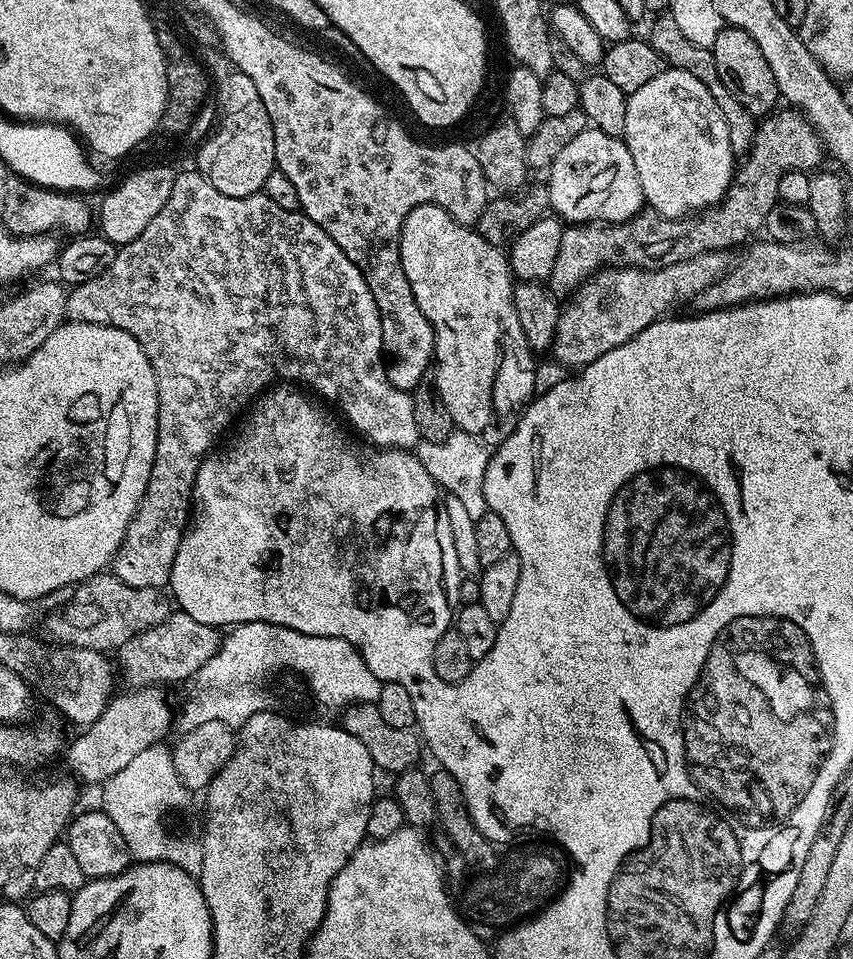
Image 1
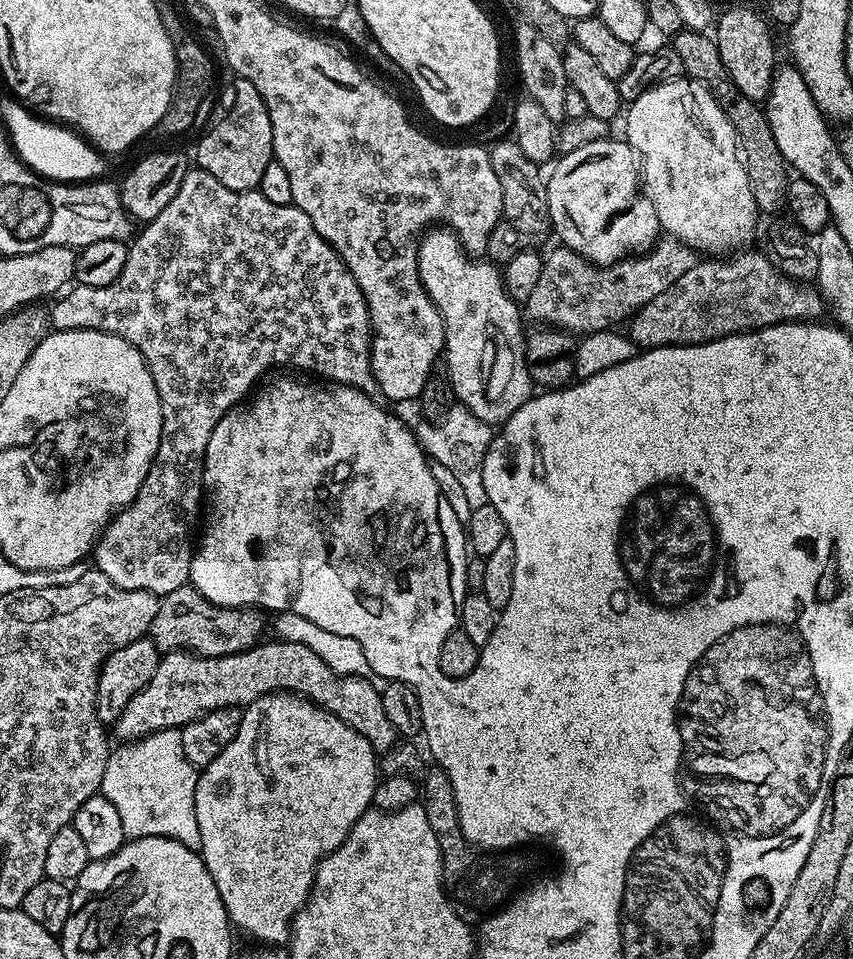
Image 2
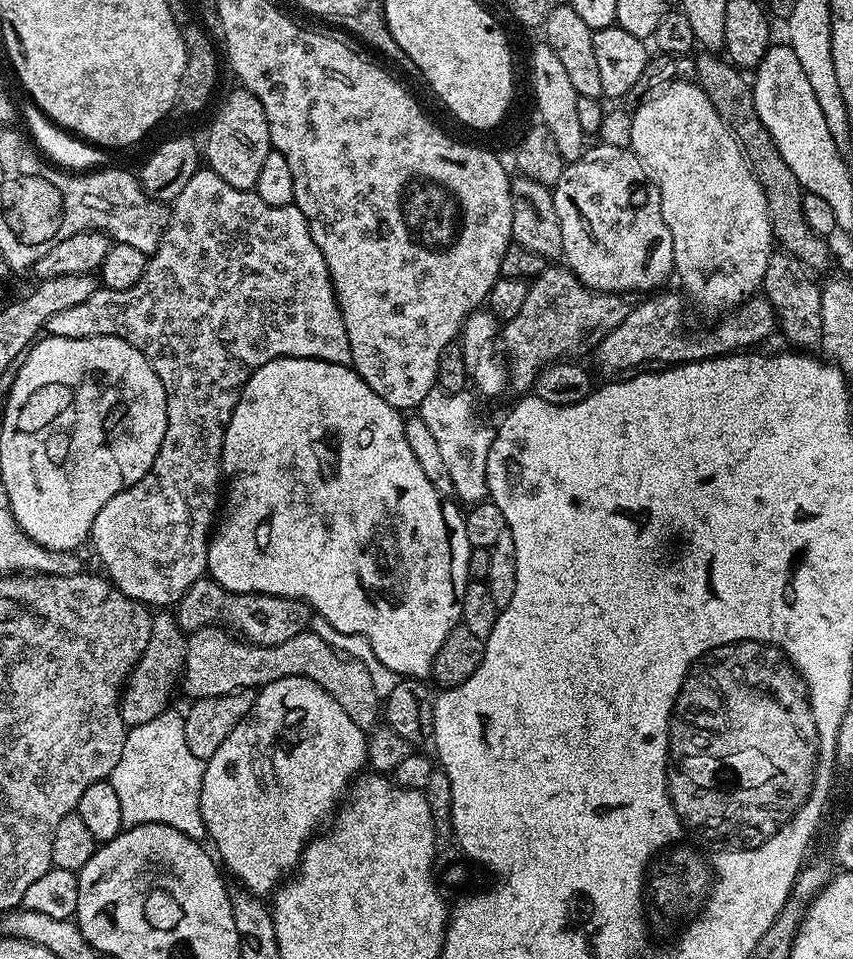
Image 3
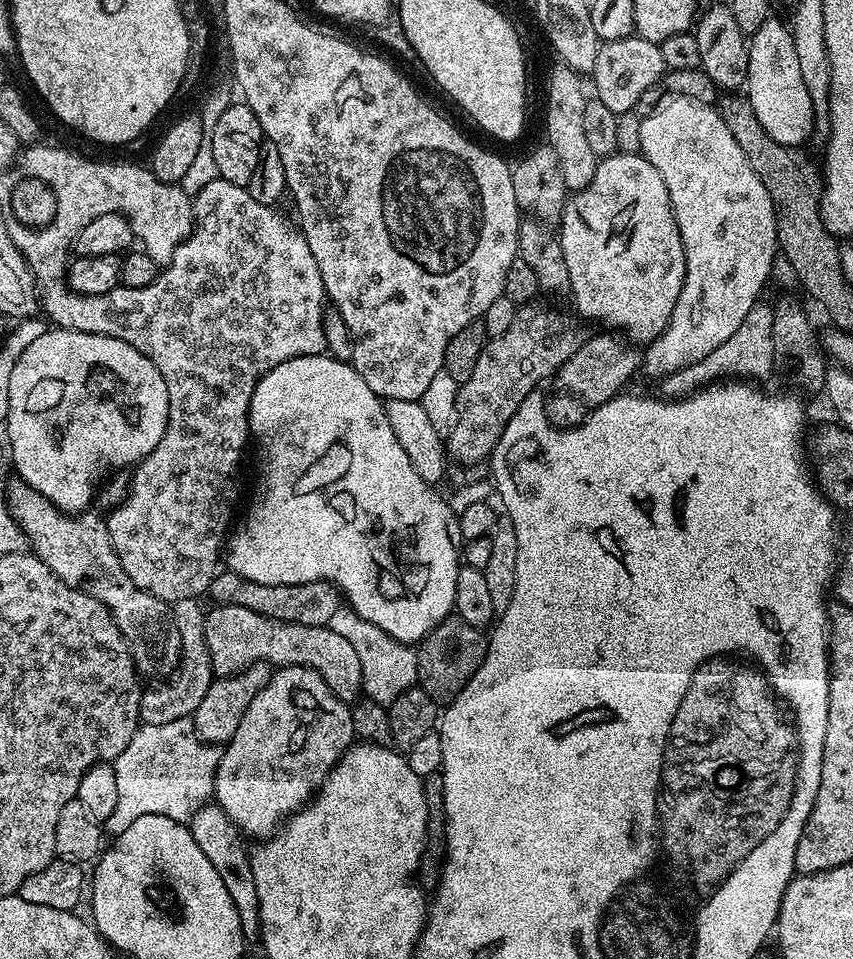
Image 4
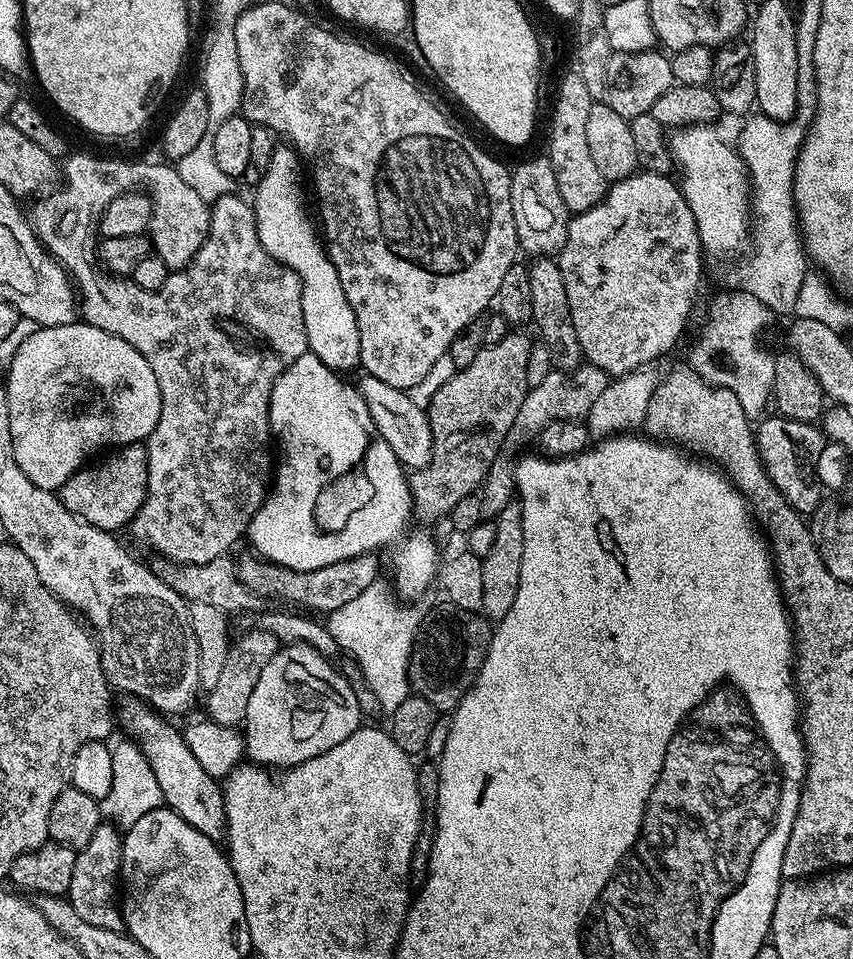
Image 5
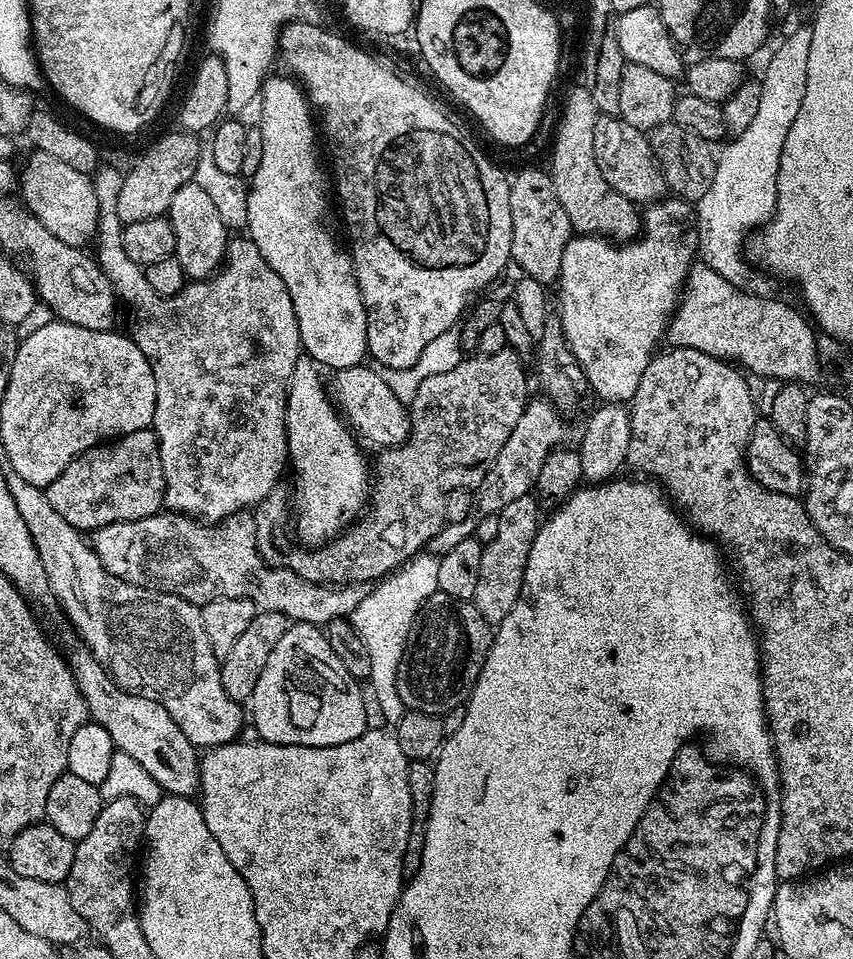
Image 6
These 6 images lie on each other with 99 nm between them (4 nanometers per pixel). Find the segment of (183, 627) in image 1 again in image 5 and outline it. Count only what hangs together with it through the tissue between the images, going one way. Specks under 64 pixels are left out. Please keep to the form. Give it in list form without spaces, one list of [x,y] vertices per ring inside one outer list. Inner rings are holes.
[[[252,554],[247,555],[238,560],[235,565],[235,574],[249,591],[268,600],[269,598],[285,600],[288,603],[285,605],[295,606],[300,610],[311,610],[313,613],[327,614],[338,610],[338,606],[346,606],[346,602],[358,598],[362,590],[377,583],[379,576],[376,575],[380,572],[380,564],[372,554],[355,556],[309,572],[295,572],[289,568],[283,568],[281,564],[271,564],[269,560],[261,560]],[[292,604],[297,604],[297,606]],[[308,608],[313,608],[313,610]]]

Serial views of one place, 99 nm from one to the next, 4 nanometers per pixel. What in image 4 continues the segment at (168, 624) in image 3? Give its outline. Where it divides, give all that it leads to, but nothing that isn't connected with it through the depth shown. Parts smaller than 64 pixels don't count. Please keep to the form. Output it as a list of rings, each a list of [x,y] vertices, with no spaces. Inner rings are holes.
[[[182,598],[171,605],[172,622],[180,635],[180,664],[171,678],[163,682],[152,682],[140,693],[140,724],[162,726],[162,722],[188,720],[198,710],[198,702],[206,698],[212,681],[212,663],[206,646],[206,608],[199,599]]]

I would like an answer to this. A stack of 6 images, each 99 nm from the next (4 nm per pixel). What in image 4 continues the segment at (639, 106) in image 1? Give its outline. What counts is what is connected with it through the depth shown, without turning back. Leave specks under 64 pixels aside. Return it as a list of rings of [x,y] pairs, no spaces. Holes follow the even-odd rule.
[[[669,96],[657,104],[650,115],[640,121],[639,155],[645,156],[650,166],[662,174],[662,182],[666,182],[686,254],[684,285],[682,294],[678,294],[674,314],[670,314],[670,322],[663,334],[642,352],[643,375],[661,378],[682,371],[684,367],[701,361],[706,354],[713,353],[738,330],[746,314],[761,299],[760,291],[768,275],[773,275],[778,259],[776,219],[770,194],[766,194],[766,186],[762,186],[762,178],[754,174],[754,166],[746,162],[742,146],[738,146],[734,134],[726,130],[726,122],[722,122],[719,111],[711,104],[681,96]]]

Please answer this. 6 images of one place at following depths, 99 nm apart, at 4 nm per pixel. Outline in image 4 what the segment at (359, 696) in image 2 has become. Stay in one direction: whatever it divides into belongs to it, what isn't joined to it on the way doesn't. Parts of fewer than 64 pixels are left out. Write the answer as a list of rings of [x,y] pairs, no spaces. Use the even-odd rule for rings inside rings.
[[[216,604],[213,609],[213,612],[211,609],[204,618],[206,646],[210,654],[213,677],[233,676],[246,670],[252,664],[266,660],[269,664],[281,668],[302,666],[314,670],[326,682],[326,686],[330,686],[334,695],[344,703],[353,703],[359,697],[364,683],[362,664],[358,654],[355,653],[354,646],[346,638],[343,638],[342,634],[334,634],[334,630],[330,630],[327,626],[302,626],[294,622],[266,618],[254,610],[246,610],[246,606],[238,606],[237,604]]]

